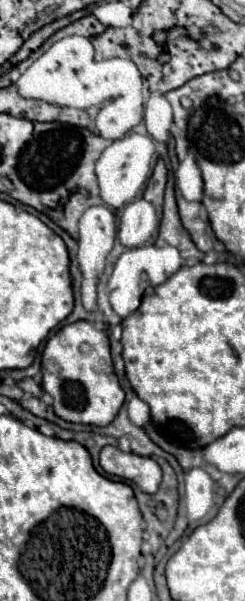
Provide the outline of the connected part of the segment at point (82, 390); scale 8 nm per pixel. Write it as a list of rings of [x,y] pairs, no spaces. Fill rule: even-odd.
[[[88,321],[68,323],[58,333],[54,333],[48,339],[44,353],[42,353],[42,389],[54,397],[54,405],[52,405],[54,413],[58,417],[62,417],[64,421],[84,423],[84,425],[108,425],[124,403],[124,391],[122,391],[118,377],[114,375],[114,367],[112,367],[108,335],[100,329],[96,329]]]

